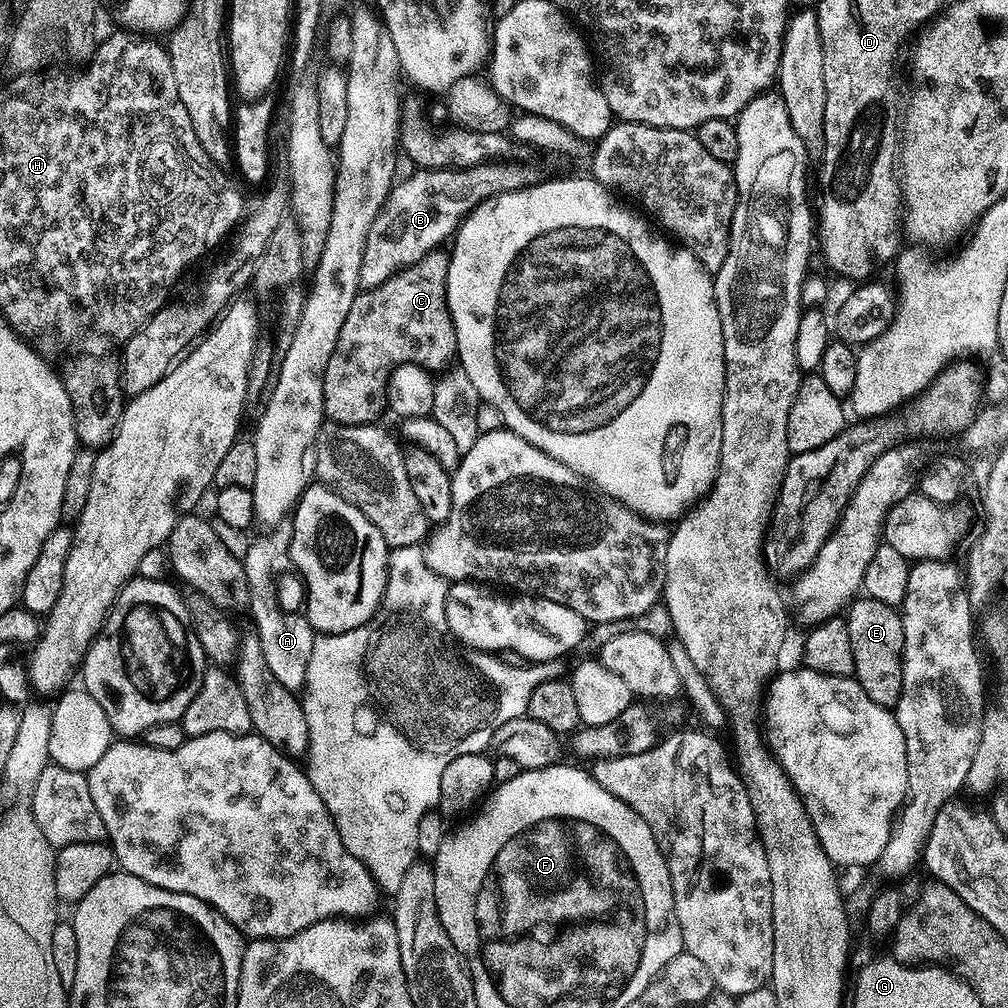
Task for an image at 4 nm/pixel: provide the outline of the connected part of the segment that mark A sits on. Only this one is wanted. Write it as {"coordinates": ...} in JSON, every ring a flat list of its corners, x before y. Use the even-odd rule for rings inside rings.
{"coordinates":[[284,526,273,532,276,533,249,543,248,552,242,557,248,579,248,608,252,612,253,622,256,623,254,634,260,640,266,666,270,666,270,674,274,674,274,678,282,682,286,690,296,694,303,689,306,682,306,666,310,662,310,650,314,646,317,633,307,615,287,616,276,597,276,579,292,568,292,557,288,555,292,533]]}

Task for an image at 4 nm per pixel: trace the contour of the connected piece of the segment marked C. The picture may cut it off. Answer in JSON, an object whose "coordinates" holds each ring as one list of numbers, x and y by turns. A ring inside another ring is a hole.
{"coordinates":[[444,250,426,254,426,258,394,274,382,286,362,290,356,295,350,314,346,314,346,322,342,322,334,354,330,354,324,375,324,415,333,425,350,428,376,424,379,416,386,412,390,374,400,364,417,364,436,374,457,359,456,335,446,298,448,257,449,253]]}

